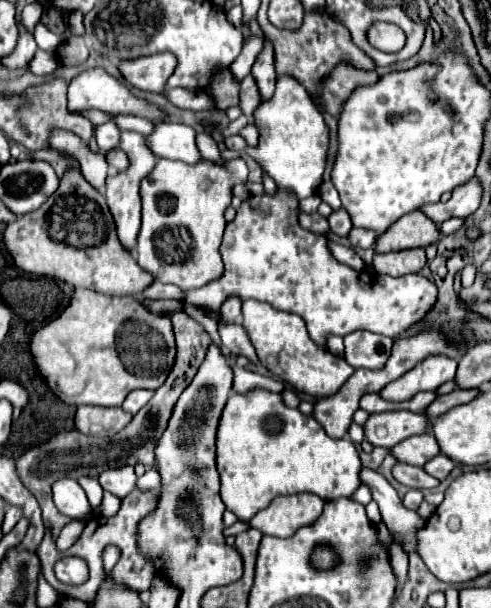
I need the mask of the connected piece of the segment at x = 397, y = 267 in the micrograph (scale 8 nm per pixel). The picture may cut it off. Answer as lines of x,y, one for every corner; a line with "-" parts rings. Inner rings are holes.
409,248
409,250
373,256
375,272
389,274
389,276
403,276
409,272
419,272
425,264
427,264
425,248

